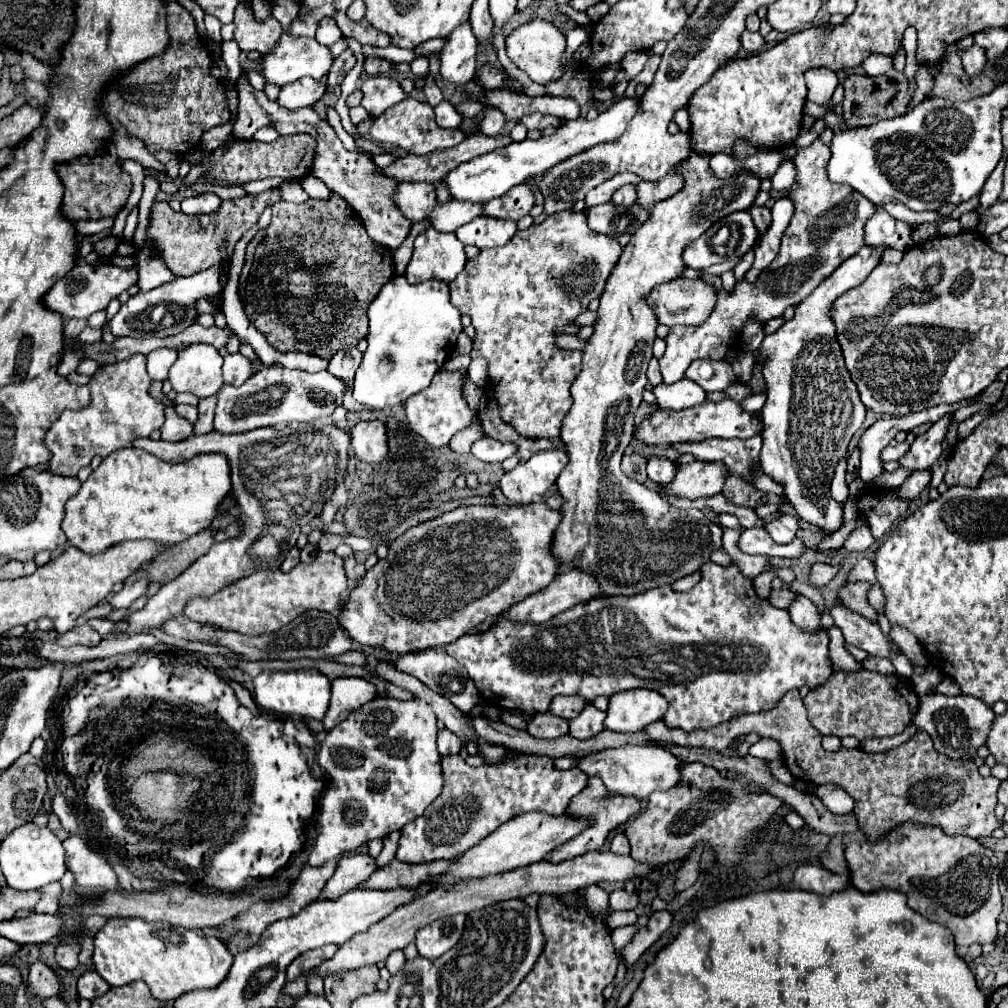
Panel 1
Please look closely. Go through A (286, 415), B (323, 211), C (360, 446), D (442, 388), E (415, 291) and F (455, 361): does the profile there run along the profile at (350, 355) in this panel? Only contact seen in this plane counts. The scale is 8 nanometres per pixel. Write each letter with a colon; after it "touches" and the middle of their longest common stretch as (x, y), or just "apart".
A: touches (337, 376)
B: touches (340, 348)
C: apart
D: apart
E: touches (356, 368)
F: apart

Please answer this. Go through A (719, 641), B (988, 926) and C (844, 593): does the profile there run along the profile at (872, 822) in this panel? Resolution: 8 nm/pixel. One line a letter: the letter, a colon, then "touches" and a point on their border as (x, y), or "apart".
A: touches (729, 719)
B: touches (927, 824)
C: apart

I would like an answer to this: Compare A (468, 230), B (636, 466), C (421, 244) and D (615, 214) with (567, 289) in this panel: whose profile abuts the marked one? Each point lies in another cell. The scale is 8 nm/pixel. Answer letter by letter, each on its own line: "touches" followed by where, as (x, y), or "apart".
A: touches (500, 245)
B: apart
C: touches (460, 272)
D: touches (601, 233)

